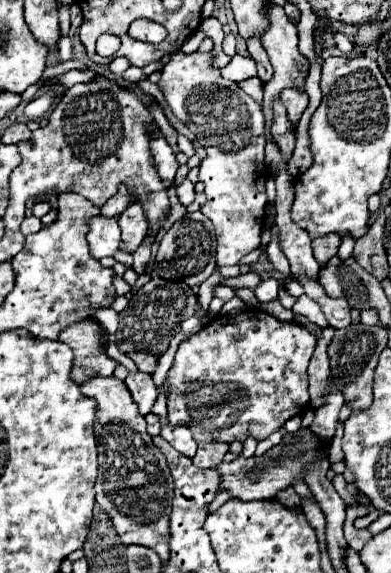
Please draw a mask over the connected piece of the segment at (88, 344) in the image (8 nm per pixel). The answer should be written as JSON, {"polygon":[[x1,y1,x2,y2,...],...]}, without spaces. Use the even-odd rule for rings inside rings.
{"polygon":[[85,320,71,324,59,332,57,340,67,344,75,354,71,368,71,380,75,384,93,376,113,376,117,362,111,360,103,348,103,326,99,322]]}

